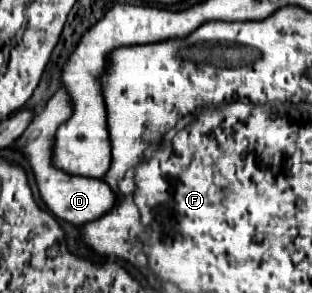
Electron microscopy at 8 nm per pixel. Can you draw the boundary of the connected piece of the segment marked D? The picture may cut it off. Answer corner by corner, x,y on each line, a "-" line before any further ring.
59,88
53,94
53,98
41,108
41,112
33,118
29,128
21,134
21,138
17,140
17,148
23,150
25,156
29,158
29,164
37,178
41,198
49,206
49,210
57,218
79,226
107,214
117,204
117,196
115,192
111,192
111,188
107,188
105,180
95,180
87,176
69,176
67,172
59,172
59,168
55,168
51,160
51,148
55,142
55,132
59,124
67,122
67,116
71,116
71,96
67,96
65,88

